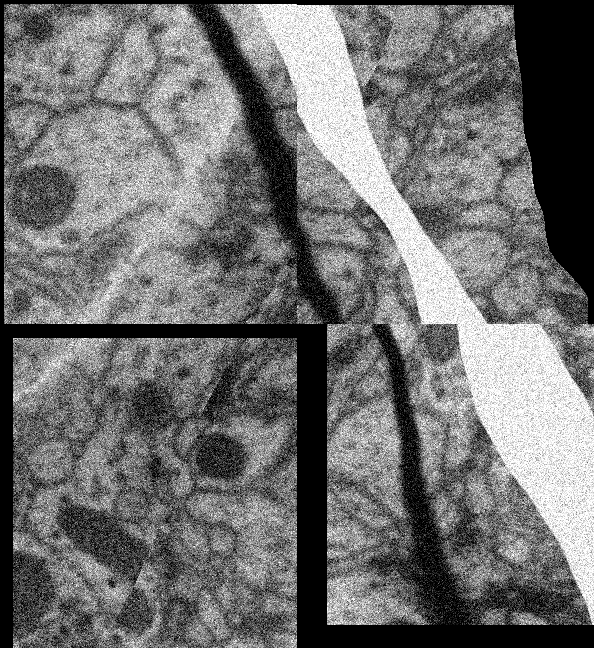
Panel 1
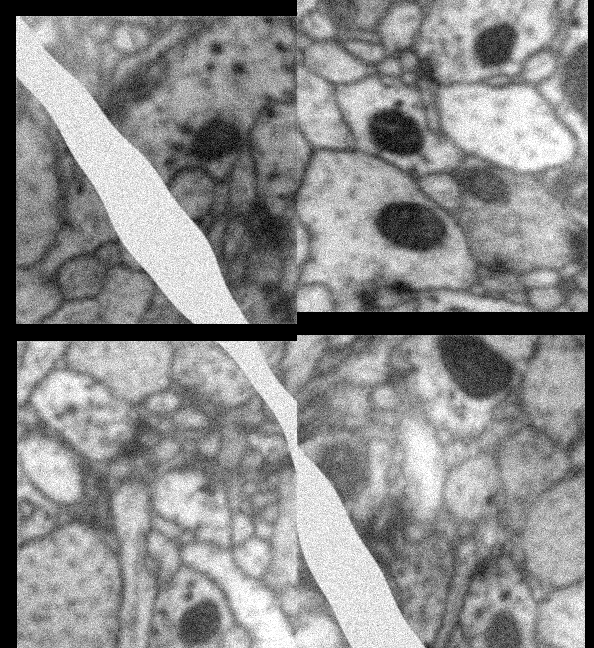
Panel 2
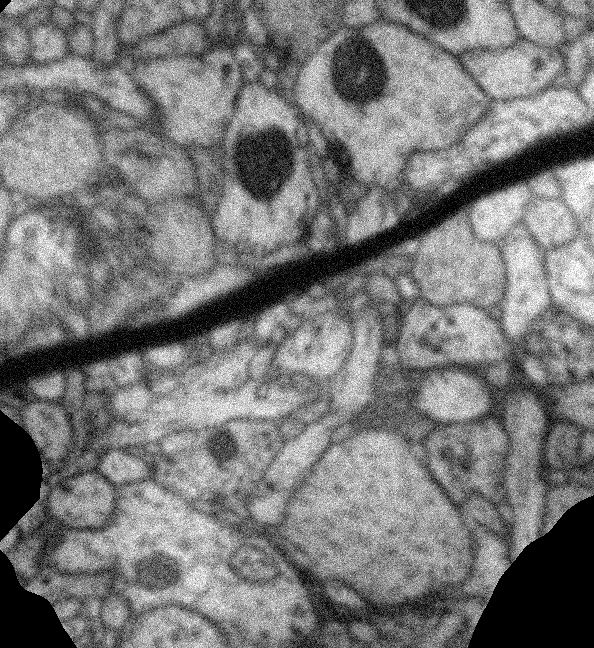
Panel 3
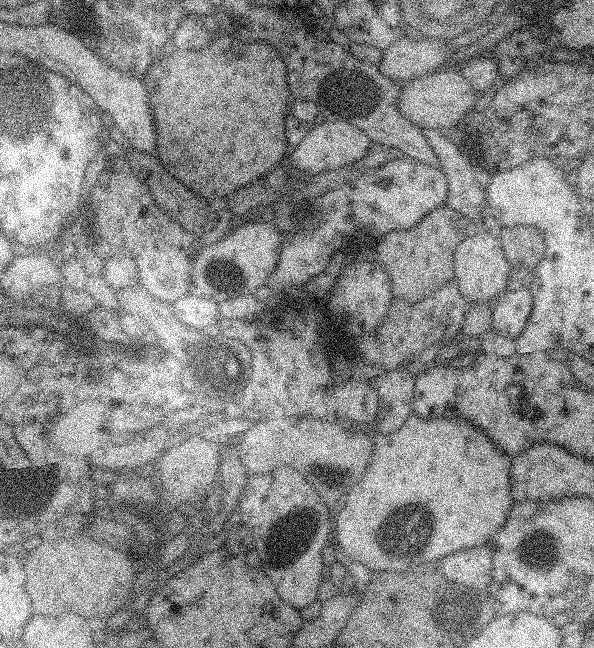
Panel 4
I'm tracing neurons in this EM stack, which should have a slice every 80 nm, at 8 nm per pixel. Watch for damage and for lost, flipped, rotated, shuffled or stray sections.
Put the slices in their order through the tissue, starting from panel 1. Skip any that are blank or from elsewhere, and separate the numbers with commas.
1, 4, 2, 3

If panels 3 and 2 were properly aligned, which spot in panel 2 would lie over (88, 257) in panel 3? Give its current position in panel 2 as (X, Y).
(477, 576)

